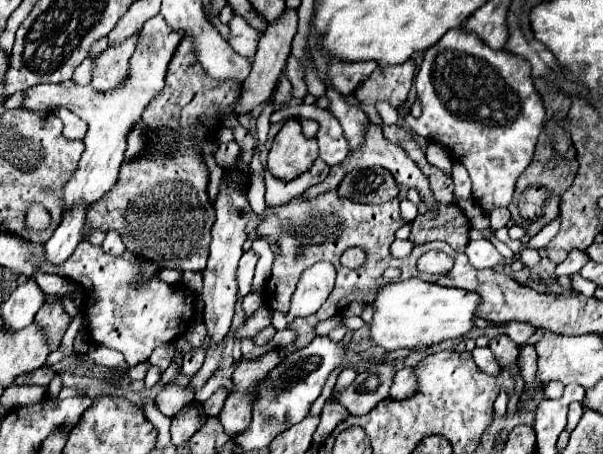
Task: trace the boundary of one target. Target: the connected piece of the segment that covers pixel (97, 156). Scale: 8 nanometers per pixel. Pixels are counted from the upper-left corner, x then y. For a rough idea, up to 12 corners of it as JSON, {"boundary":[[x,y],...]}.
{"boundary":[[149,19],[115,91],[27,89],[25,109],[89,125],[63,207],[115,185],[127,135],[163,89],[183,37]]}

